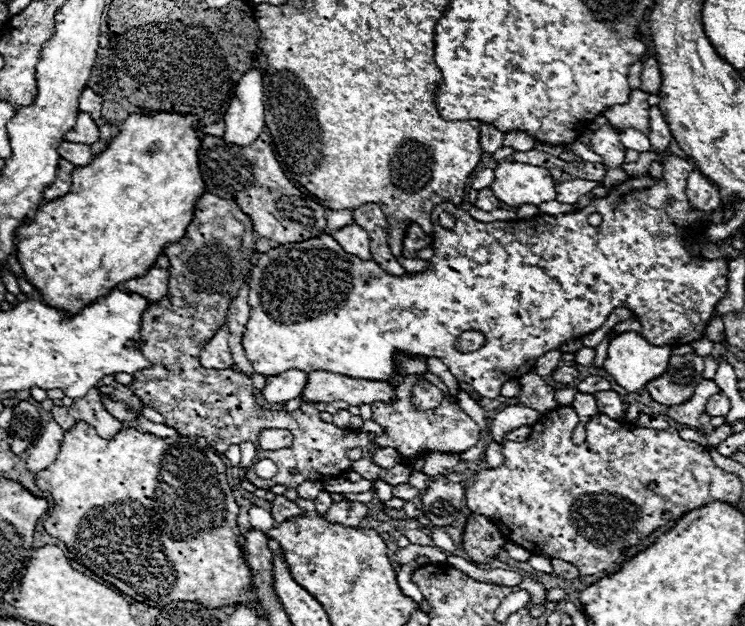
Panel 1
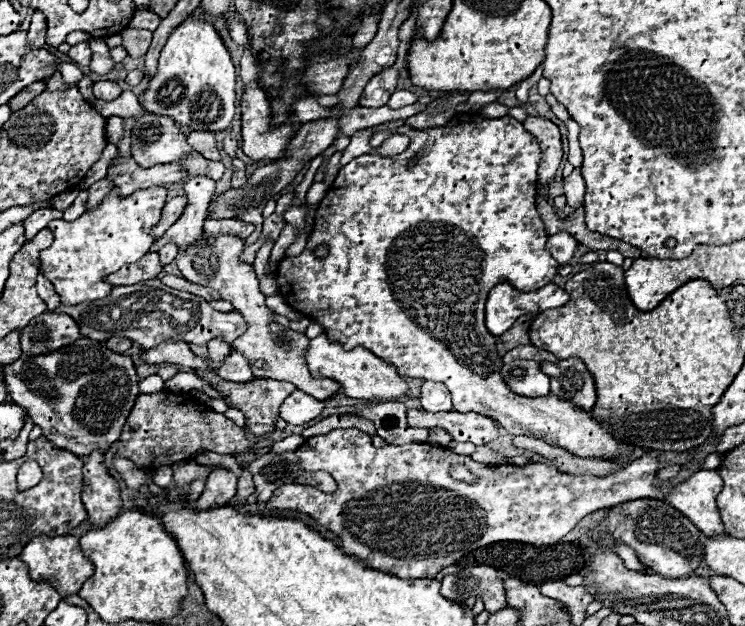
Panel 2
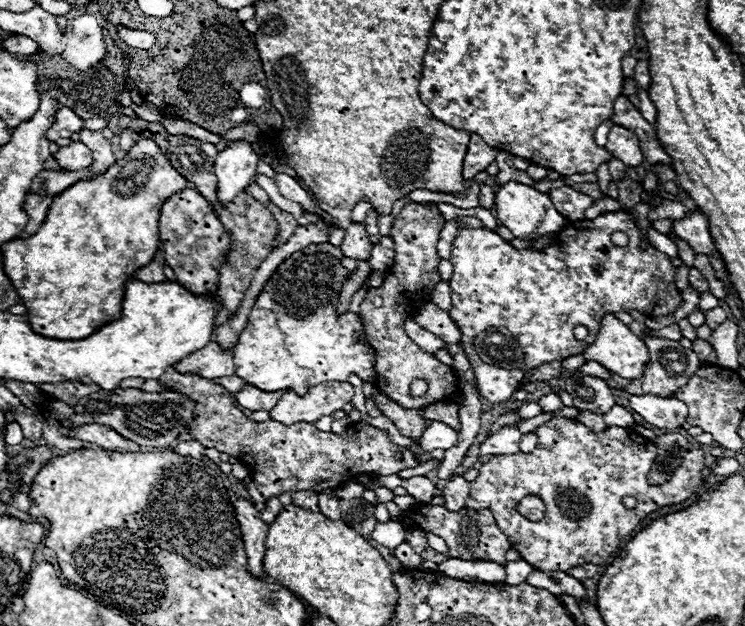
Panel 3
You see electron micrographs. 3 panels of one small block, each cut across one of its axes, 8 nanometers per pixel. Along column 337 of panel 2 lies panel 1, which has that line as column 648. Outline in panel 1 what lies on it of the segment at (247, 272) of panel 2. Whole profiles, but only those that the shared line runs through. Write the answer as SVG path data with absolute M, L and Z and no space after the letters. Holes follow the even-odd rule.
M694 352L672 356L668 362L668 372L664 372L664 376L658 376L656 380L650 380L646 384L646 390L660 404L682 404L694 394L694 388L700 384L702 370L704 360Z

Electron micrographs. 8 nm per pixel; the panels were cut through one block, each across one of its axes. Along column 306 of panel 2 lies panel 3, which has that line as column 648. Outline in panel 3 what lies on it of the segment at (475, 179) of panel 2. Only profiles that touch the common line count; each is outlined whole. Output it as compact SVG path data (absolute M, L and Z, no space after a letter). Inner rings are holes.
M626 210L602 212L594 220L584 218L584 220L568 222L566 228L558 232L554 242L542 250L528 250L528 248L518 250L492 230L468 228L462 222L458 222L458 234L454 238L452 254L450 254L454 272L450 278L452 310L448 314L452 316L452 320L462 332L460 346L472 366L478 394L492 404L506 402L516 392L524 374L530 368L536 368L544 362L564 360L574 354L582 354L588 348L588 344L598 336L604 314L628 312L628 310L644 312L648 318L672 314L682 304L682 290L674 282L676 266L670 262L668 254L656 250L652 244L648 244L646 250L640 250L640 242L642 242L642 234L640 234L638 222ZM618 230L624 232L630 240L630 244L624 248L612 246L610 242L612 232L618 232ZM490 326L504 326L512 332L512 336L518 342L526 344L526 362L520 368L506 370L506 368L486 364L474 352L472 340ZM576 326L588 328L588 336L584 340L576 340L574 336Z

